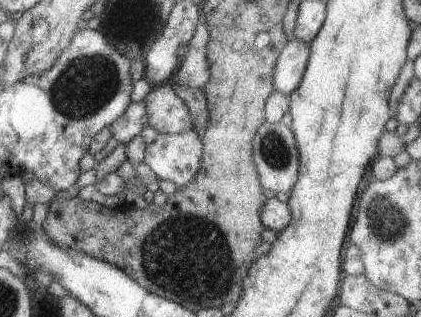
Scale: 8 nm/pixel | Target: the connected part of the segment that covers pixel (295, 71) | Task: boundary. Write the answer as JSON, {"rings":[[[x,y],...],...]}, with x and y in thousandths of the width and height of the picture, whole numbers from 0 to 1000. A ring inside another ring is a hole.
{"rings":[[[684,123],[672,145],[648,211],[648,284],[667,297],[689,297],[696,290],[715,252],[729,186],[734,183],[734,139],[720,126]]]}

